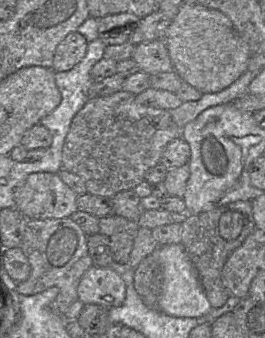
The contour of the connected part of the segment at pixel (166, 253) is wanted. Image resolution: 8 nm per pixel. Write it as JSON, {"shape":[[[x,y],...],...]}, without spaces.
{"shape":[[[179,244],[162,245],[156,249],[160,269],[160,288],[157,309],[174,317],[201,317],[212,310],[198,274],[184,247]]]}

